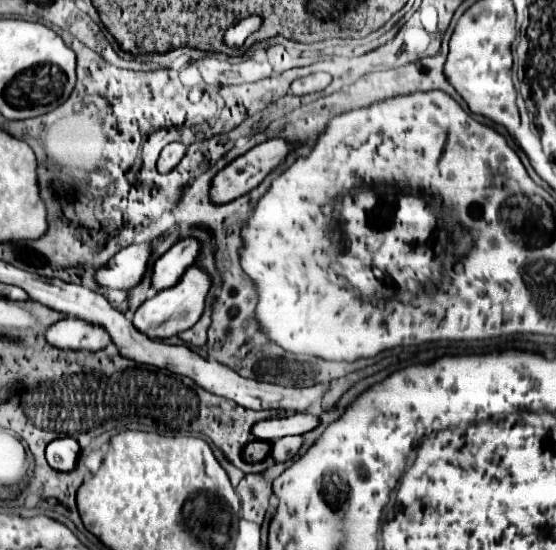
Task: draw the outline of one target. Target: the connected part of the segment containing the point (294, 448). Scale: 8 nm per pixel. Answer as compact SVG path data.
M301 435L277 439L277 441L271 443L271 453L269 453L269 457L271 457L275 463L277 463L277 461L283 463L283 461L287 461L287 459L293 459L295 453L299 451L299 447L301 447L301 441L303 441Z

